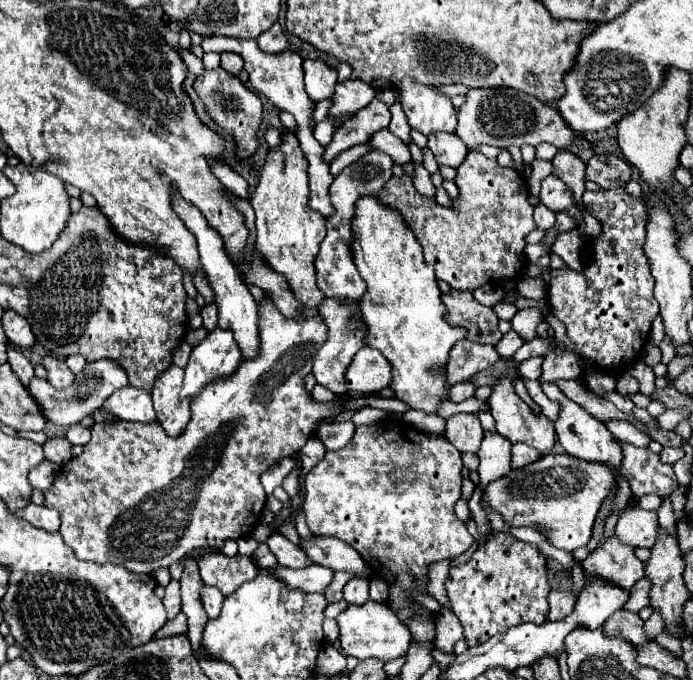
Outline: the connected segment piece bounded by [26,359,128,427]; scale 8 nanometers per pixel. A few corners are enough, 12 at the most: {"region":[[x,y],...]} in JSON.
{"region":[[110,359],[86,363],[70,389],[32,377],[26,391],[58,427],[80,423],[128,385]]}

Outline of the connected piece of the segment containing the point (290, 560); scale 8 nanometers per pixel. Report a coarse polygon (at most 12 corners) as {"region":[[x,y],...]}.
{"region":[[280,533],[266,541],[278,563],[300,569],[308,565],[306,553]]}

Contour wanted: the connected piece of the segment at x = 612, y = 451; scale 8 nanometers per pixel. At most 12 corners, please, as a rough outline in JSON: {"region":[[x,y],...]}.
{"region":[[554,383],[542,391],[560,405],[558,441],[566,453],[614,469],[622,451],[596,417]]}

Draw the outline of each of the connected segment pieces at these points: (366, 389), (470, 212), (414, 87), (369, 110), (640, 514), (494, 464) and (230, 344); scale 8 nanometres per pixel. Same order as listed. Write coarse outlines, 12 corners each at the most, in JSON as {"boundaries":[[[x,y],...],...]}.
{"boundaries":[[[362,347],[346,369],[346,389],[366,395],[388,387],[390,363]],[[468,153],[442,207],[392,175],[400,215],[452,289],[520,279],[526,179]],[[404,77],[412,129],[454,133],[458,109],[436,85]],[[374,99],[334,131],[326,163],[390,123],[388,107]],[[656,511],[622,513],[616,535],[632,547],[658,539]],[[484,431],[480,445],[480,483],[506,475],[512,443]],[[216,327],[192,347],[182,395],[238,369],[234,335]]]}

